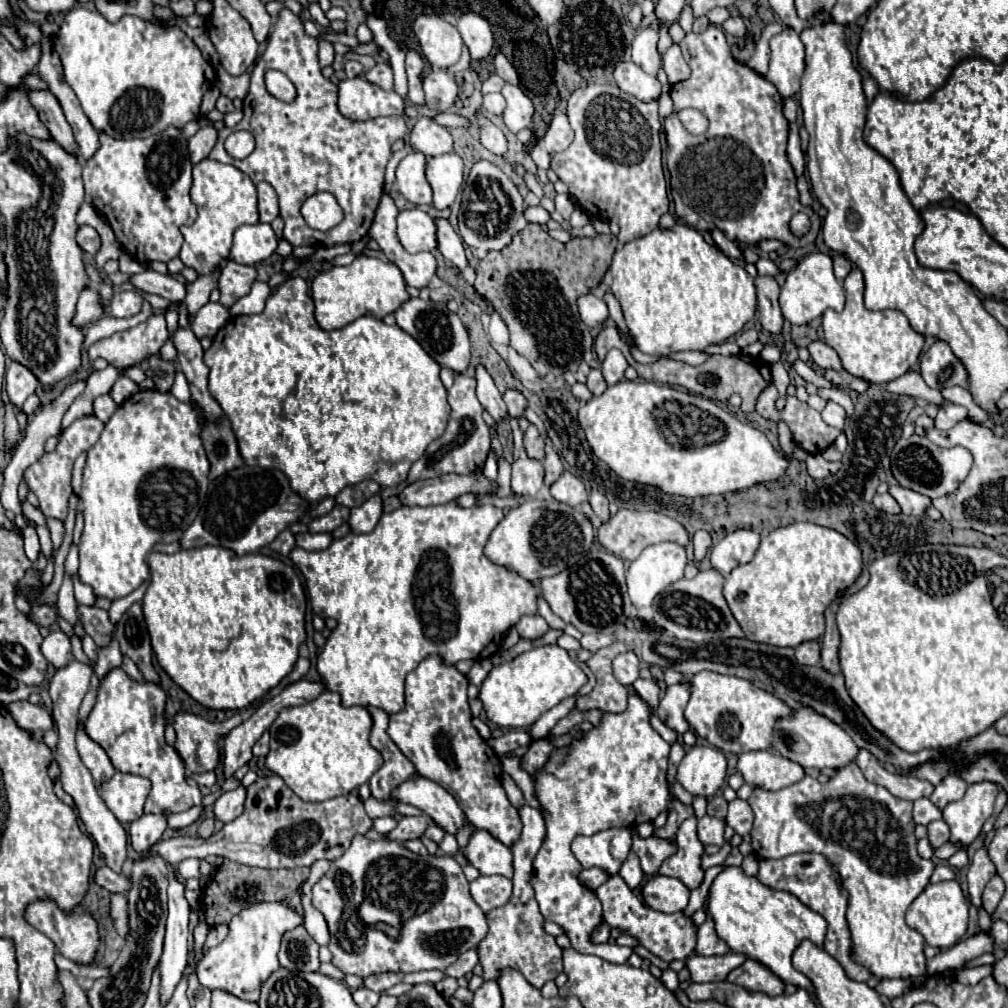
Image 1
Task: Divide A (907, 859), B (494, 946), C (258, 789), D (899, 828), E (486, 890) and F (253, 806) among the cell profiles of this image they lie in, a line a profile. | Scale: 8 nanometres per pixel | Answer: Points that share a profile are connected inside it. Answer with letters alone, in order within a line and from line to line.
A D
B
C F
E

